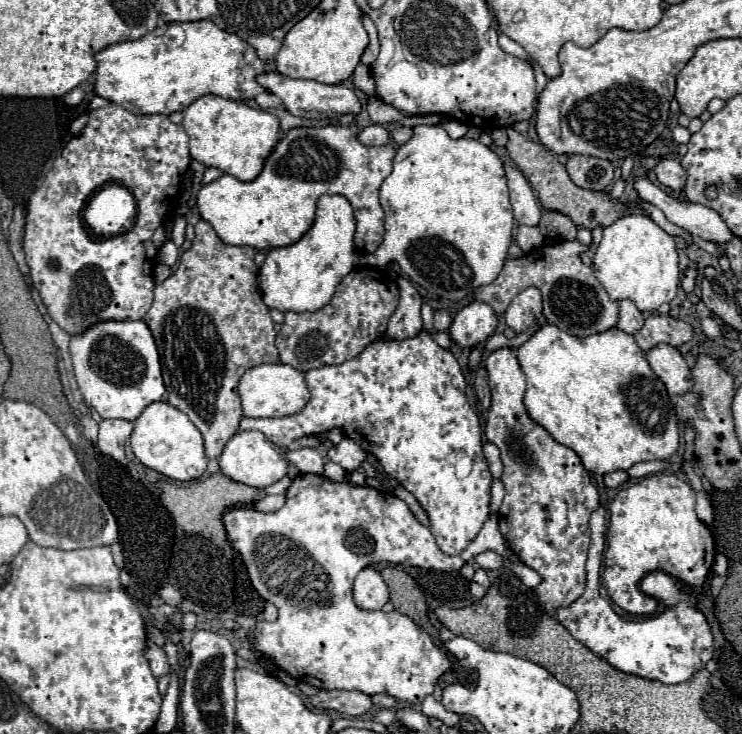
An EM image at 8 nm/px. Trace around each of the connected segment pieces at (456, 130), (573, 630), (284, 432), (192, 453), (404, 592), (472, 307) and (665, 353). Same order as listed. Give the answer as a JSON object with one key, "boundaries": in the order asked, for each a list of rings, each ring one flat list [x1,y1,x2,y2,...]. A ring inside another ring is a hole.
{"boundaries":[[[443,120,439,123,439,126,443,127,445,131,449,133,449,137,453,137,453,139,463,137,463,133,467,131,467,127,465,127,463,123,459,123,459,121,455,120]],[[599,507,591,515,591,547,587,559,587,585,585,593,569,607,559,609,557,619,569,633,581,641,589,651,601,655,615,669,645,679,657,679,661,683,683,683,693,671,703,669,713,657,713,635,699,609,695,609,691,597,685,595,683,587,667,573,653,571,640,583,640,589,665,607,663,613,645,621,627,621,613,611,611,604,599,595,599,567,605,545,605,507]],[[425,331,417,337,393,341,381,337,367,345,353,361,341,365,325,365,305,373,311,399,297,415,279,419,249,419,239,425,241,431,257,429,265,433,277,447,287,447,303,435,319,435,333,427,341,427,345,437,357,441,367,453,373,453,387,475,395,477,421,503,431,519,431,533,443,553,457,555,469,545,489,517,491,473,481,451,481,427,475,411,465,397,465,377,451,351,441,349]],[[151,403,135,421,131,433,131,447,135,457,165,477,175,481,199,479,207,469,207,455,203,449,203,437,191,419,169,403]],[[395,567,381,569,381,577,389,587,389,595,391,595,391,603,395,607,395,611,411,617,431,637,437,637,437,629,429,623,425,595,419,589,419,585,405,571,395,569]],[[473,301,467,307,463,307,449,327,451,341,459,347,473,347,485,343,487,337,497,327,497,315,487,303]],[[657,345,657,349,651,349,649,353,645,353,645,357,657,377,665,383,671,397,689,393,693,389,691,369,679,349,673,349,671,345]]]}

